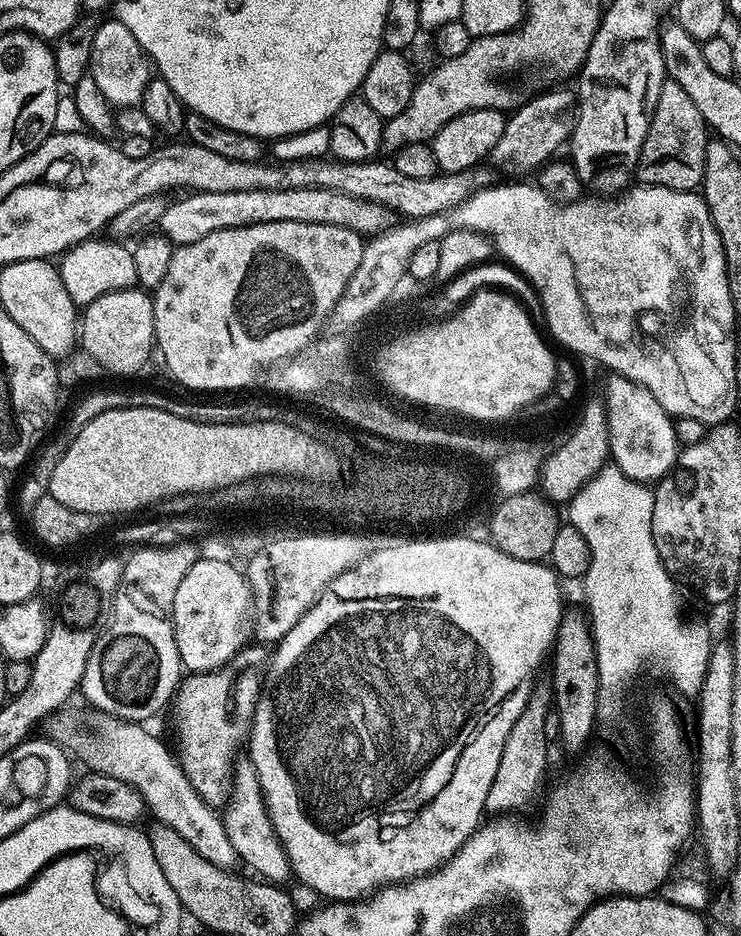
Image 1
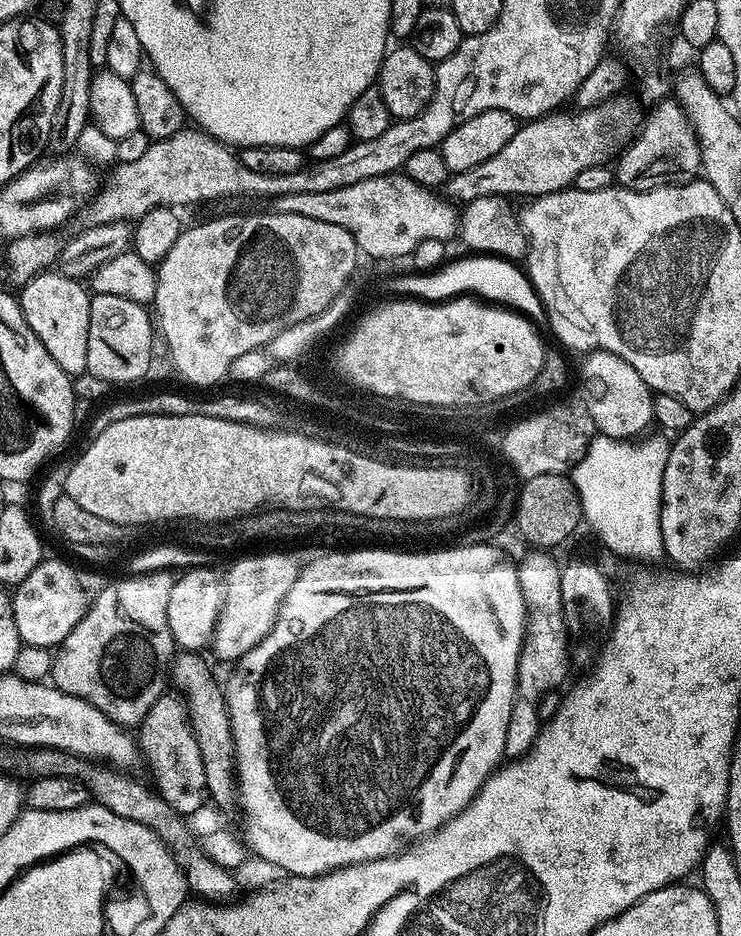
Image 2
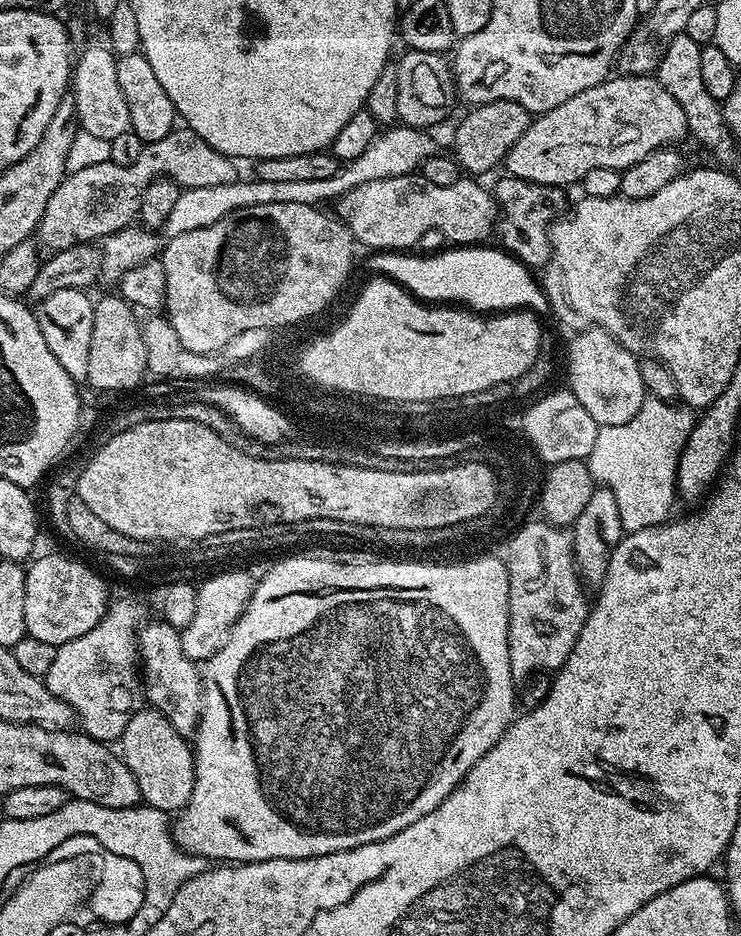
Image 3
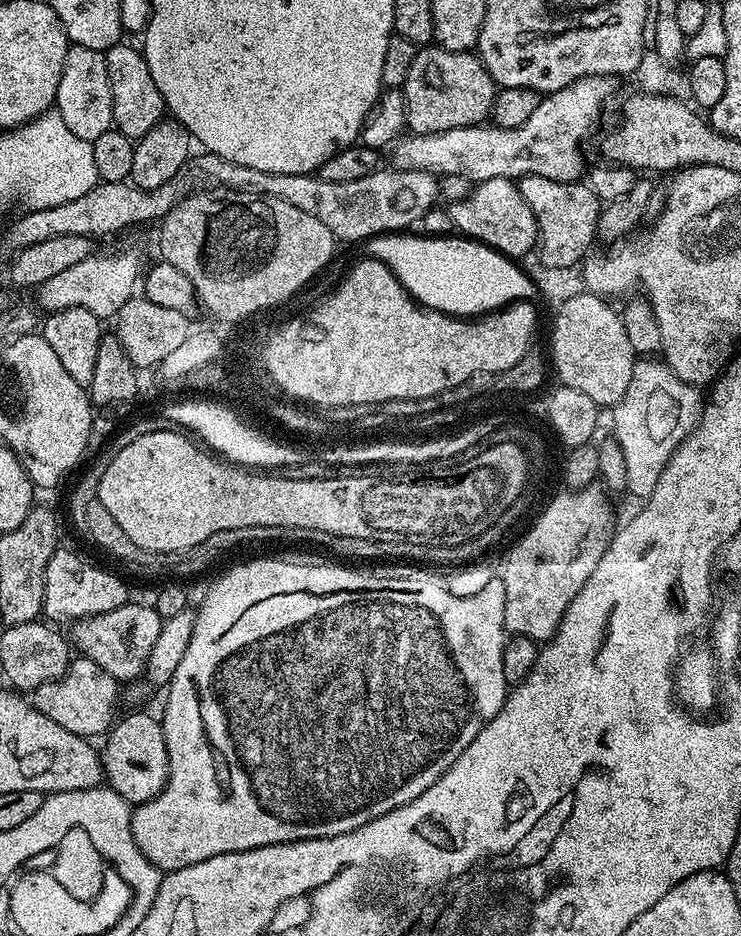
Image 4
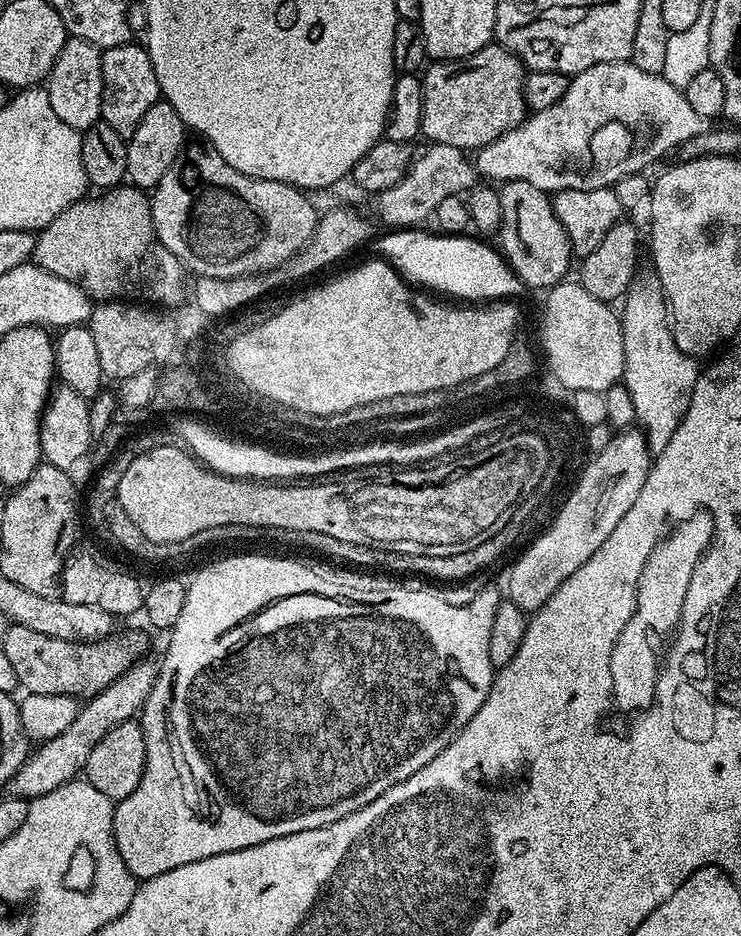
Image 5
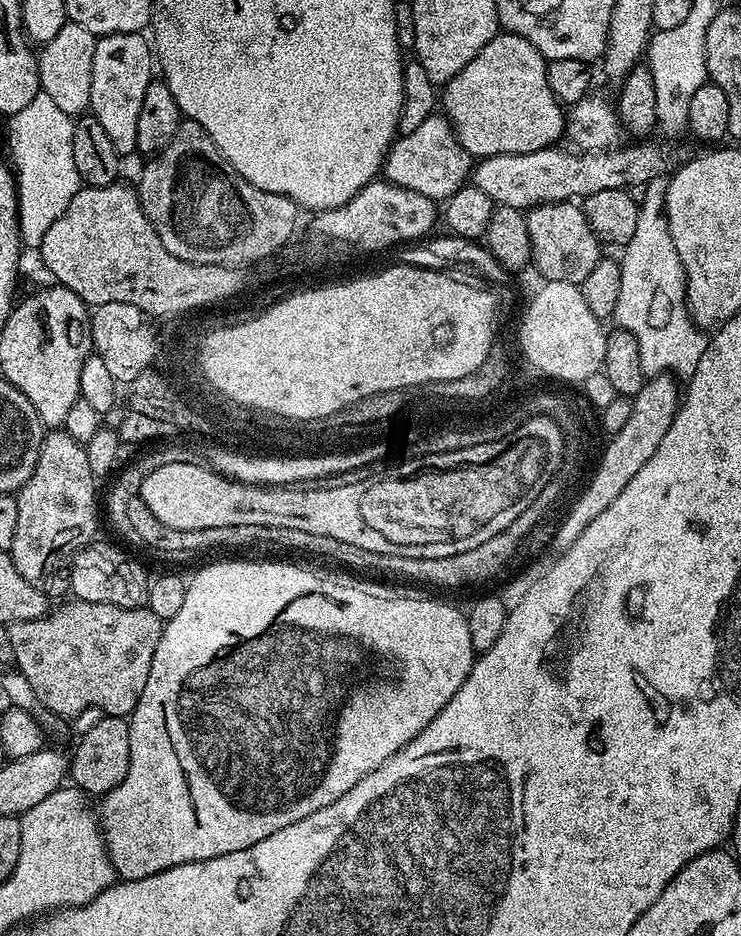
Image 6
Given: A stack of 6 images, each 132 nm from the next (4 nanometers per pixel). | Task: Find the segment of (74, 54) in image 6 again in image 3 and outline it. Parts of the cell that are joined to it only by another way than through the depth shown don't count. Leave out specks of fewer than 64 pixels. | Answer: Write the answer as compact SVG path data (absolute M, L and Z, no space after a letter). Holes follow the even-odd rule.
M107 43L92 44L77 55L70 77L70 95L76 107L76 123L79 131L95 134L97 138L113 140L130 129L130 110L126 110L126 98L118 87L117 55Z

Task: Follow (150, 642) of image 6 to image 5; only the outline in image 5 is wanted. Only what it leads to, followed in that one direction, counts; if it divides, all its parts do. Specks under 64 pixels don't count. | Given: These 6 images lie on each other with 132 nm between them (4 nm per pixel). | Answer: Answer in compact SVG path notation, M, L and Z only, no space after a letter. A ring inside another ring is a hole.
M12 624L2 638L2 647L7 658L14 666L19 687L25 693L50 694L51 696L75 696L77 698L91 698L96 696L106 686L130 670L132 664L145 659L148 648L148 636L144 632L124 632L104 637L103 640L75 640L66 642L62 638L49 638L46 634L38 634L38 630L30 630L21 624Z

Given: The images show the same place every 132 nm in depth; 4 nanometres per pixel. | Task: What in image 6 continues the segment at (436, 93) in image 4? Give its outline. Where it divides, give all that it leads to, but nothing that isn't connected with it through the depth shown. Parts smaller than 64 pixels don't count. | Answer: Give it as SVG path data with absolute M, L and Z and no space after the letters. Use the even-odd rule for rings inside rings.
M499 31L463 70L442 88L442 112L448 117L458 142L473 158L492 155L530 154L531 151L551 148L566 132L566 108L554 98L548 81L548 61L526 38L513 32Z

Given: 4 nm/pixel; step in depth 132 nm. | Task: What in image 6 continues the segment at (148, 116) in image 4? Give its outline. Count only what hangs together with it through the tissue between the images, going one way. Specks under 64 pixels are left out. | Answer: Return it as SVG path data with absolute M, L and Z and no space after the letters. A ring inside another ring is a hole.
M115 32L99 37L94 46L94 74L90 74L90 114L106 130L121 158L136 152L138 114L146 86L154 79L154 48L139 32Z

